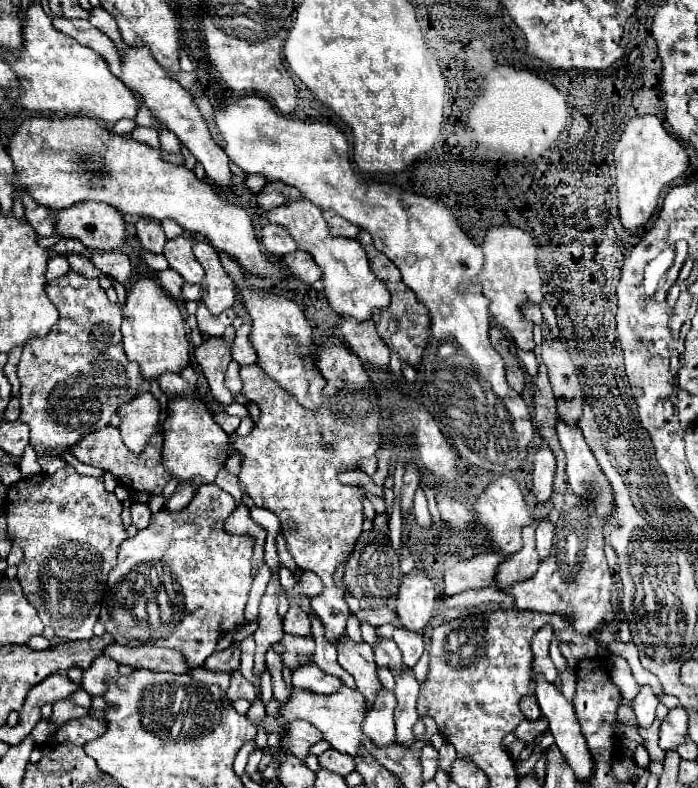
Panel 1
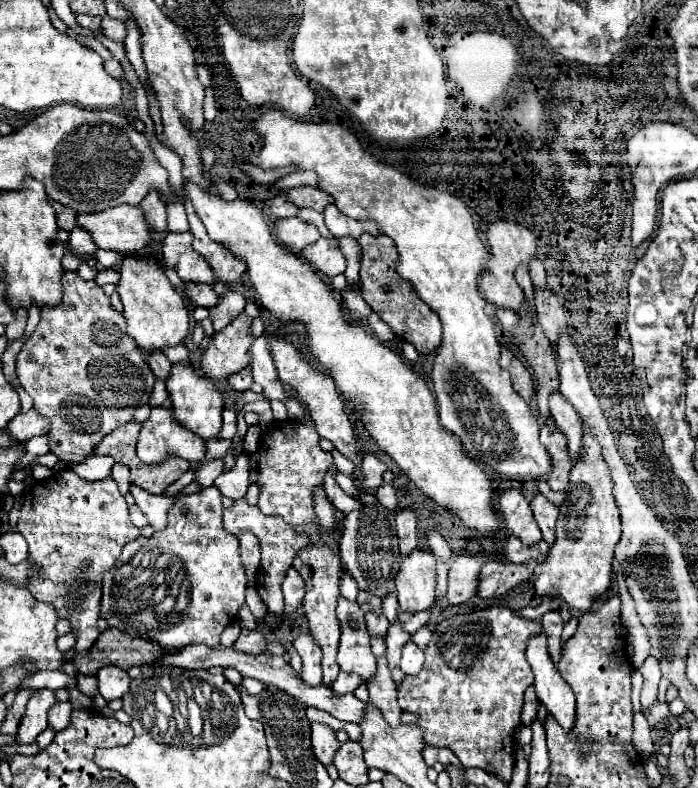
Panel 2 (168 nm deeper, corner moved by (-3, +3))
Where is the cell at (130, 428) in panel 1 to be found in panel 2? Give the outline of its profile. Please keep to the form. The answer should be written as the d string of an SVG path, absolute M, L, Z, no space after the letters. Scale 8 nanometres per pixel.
M152 406L150 418L142 422L136 452L144 464L164 462L170 454L188 462L202 462L206 448L204 440L200 440L190 430L184 430L174 420L172 410Z

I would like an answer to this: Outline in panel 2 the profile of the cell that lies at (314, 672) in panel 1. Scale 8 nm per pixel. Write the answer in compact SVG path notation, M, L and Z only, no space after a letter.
M340 672L338 678L332 684L332 690L336 690L336 694L348 694L354 692L364 680L358 674L348 674L348 672Z

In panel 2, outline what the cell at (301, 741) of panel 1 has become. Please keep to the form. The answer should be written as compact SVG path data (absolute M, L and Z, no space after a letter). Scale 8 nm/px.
M312 722L312 750L322 764L330 764L334 752L340 748L336 742L336 732L320 722Z

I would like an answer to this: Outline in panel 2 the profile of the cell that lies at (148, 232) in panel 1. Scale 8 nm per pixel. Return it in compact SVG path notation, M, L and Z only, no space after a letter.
M156 190L148 192L148 196L140 202L140 208L144 210L144 218L146 218L148 226L152 226L152 230L166 232L166 228L168 228L168 224L166 224L166 206L160 200Z

